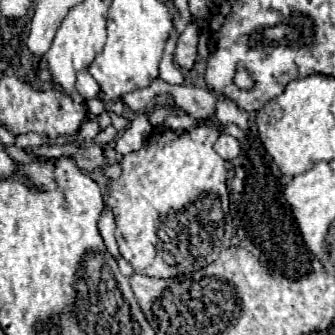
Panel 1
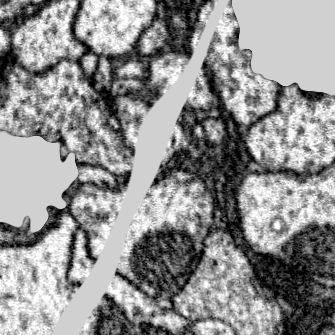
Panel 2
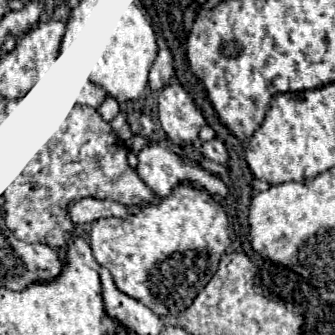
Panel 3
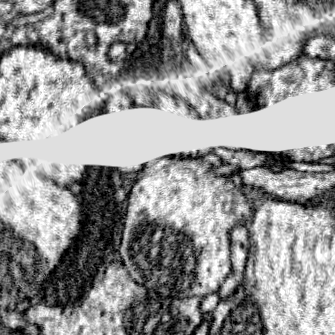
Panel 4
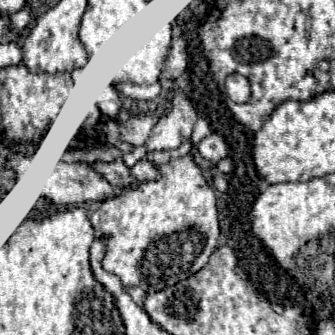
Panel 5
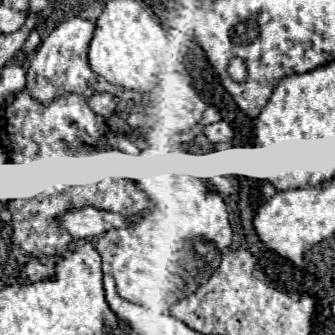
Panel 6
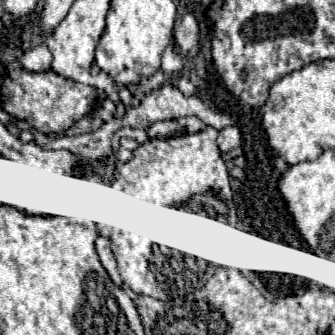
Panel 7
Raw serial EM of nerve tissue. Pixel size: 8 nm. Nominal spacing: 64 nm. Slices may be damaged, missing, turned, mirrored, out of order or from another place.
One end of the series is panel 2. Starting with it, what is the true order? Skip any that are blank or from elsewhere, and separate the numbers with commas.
2, 3, 6, 5, 4, 7, 1

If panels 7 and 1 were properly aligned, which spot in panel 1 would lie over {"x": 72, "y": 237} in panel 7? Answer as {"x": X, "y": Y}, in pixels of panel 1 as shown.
{"x": 78, "y": 222}

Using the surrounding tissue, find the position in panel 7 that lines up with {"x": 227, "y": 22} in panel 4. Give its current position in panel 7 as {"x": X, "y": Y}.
{"x": 129, "y": 31}

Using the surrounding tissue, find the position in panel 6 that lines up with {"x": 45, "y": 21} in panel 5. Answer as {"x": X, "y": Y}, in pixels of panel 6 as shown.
{"x": 49, "y": 40}

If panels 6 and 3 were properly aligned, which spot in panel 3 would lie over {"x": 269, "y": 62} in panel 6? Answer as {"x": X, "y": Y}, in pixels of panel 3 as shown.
{"x": 260, "y": 80}

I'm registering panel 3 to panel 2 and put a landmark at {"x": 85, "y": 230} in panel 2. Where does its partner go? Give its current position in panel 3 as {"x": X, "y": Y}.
{"x": 110, "y": 269}

